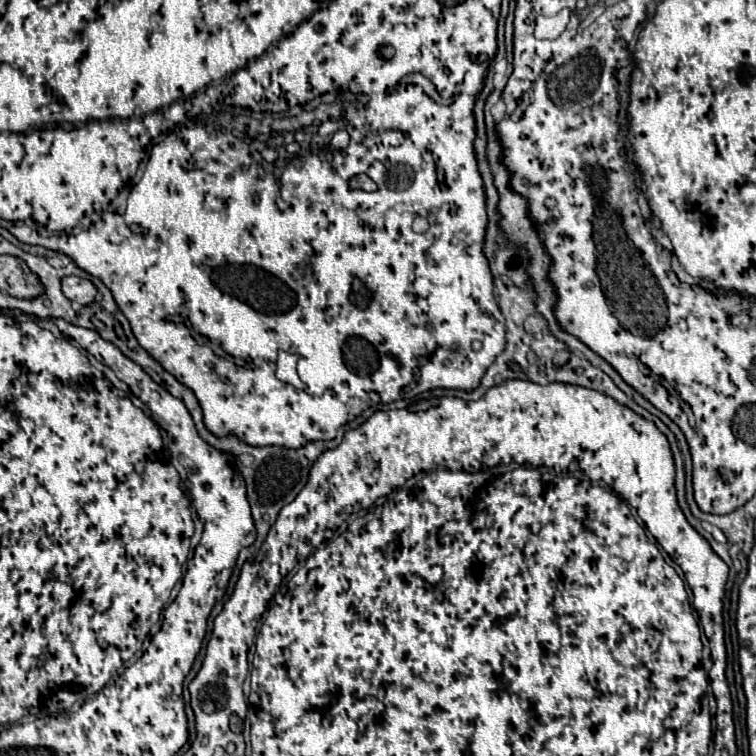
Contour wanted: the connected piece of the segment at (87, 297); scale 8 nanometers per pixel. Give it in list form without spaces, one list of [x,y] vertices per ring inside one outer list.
[[[65,277],[63,281],[63,293],[67,299],[77,301],[81,305],[89,305],[95,301],[97,297],[97,289],[89,279],[81,279],[81,277]]]

